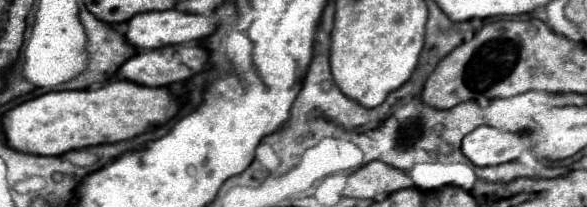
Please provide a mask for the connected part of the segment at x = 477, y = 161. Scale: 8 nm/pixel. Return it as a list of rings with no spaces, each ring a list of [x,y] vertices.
[[[477,127],[461,141],[461,153],[477,167],[509,163],[517,157],[513,139],[495,127]]]

